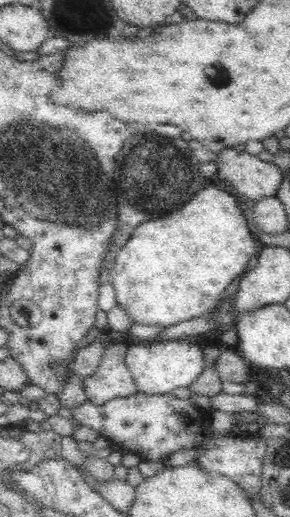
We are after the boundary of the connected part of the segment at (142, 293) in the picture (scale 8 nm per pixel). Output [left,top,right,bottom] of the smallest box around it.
[108,184,260,327]

